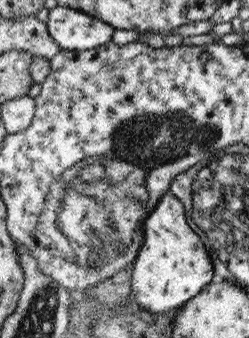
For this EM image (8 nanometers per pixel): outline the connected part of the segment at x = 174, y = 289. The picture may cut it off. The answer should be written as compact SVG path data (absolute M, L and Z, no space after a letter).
M170 191L165 192L151 215L143 221L142 232L143 243L131 264L133 301L156 314L181 309L203 292L213 279L213 263L199 235L187 225L183 202Z

